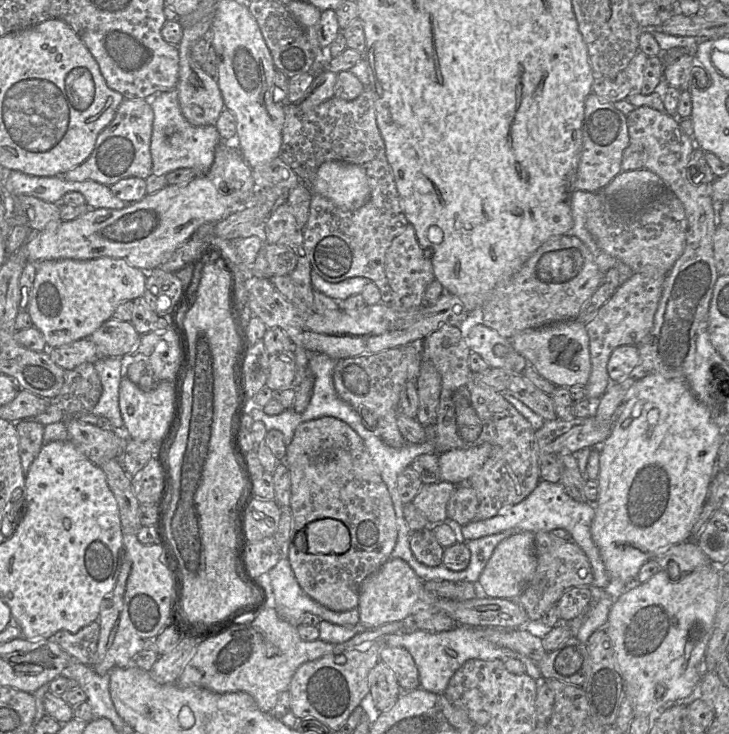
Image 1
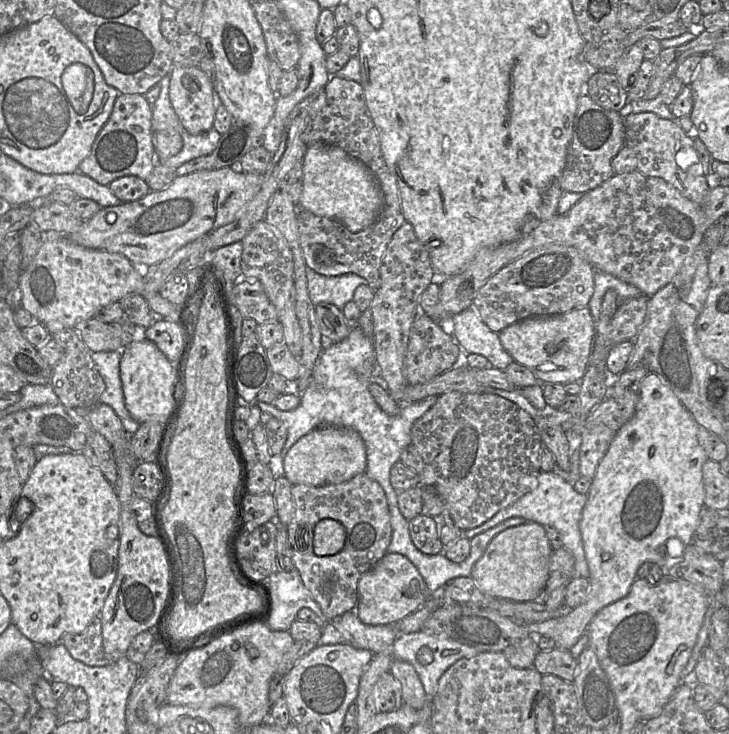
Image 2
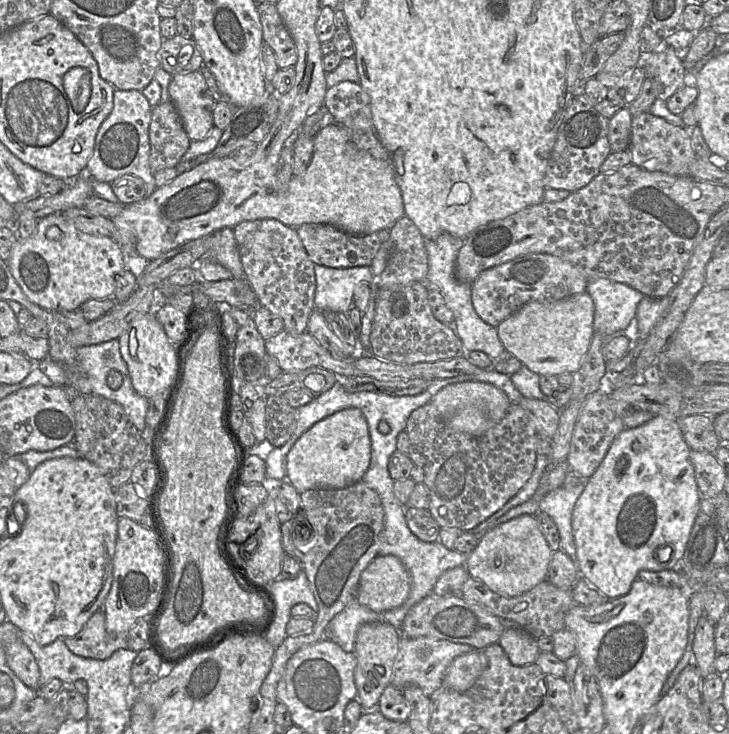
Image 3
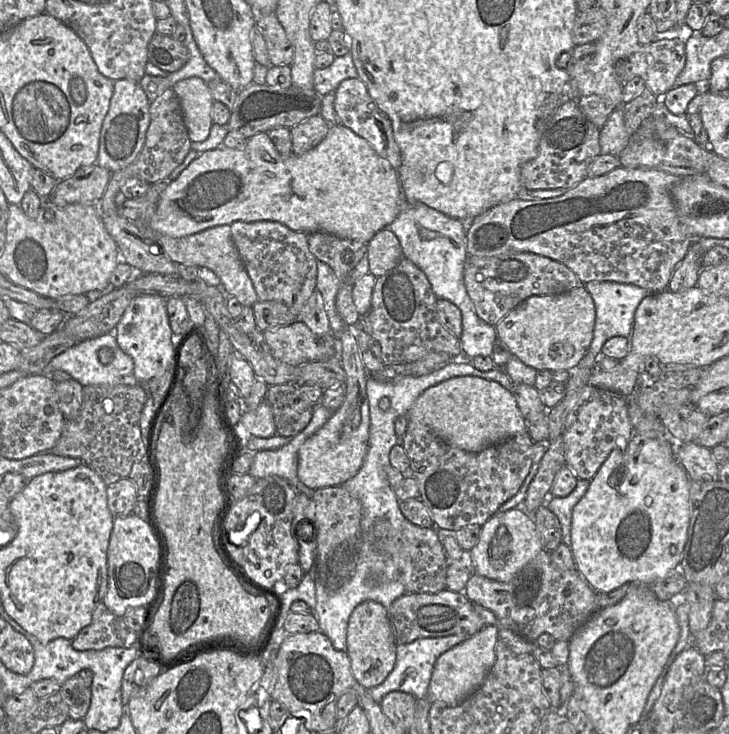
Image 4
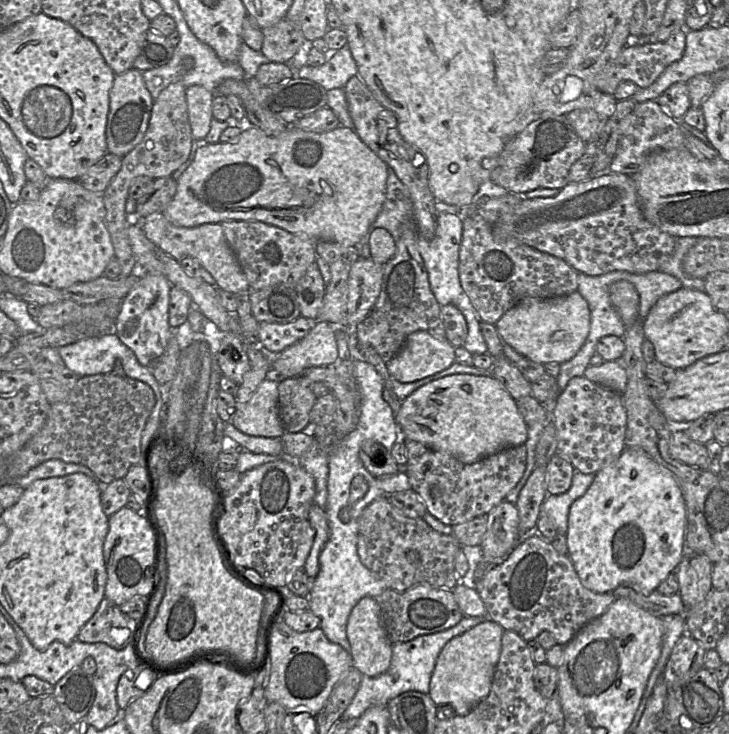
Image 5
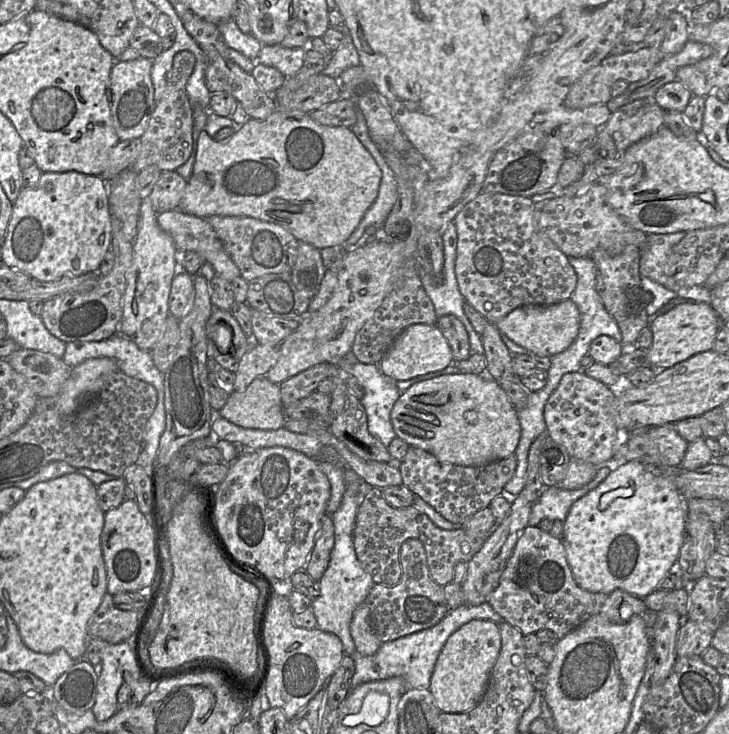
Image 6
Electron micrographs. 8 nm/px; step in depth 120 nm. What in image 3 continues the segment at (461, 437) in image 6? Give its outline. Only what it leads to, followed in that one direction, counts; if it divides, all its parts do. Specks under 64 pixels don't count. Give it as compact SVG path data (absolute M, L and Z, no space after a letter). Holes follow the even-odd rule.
M469 380L443 387L431 398L430 404L453 429L480 436L505 416L512 402L498 387L486 382Z

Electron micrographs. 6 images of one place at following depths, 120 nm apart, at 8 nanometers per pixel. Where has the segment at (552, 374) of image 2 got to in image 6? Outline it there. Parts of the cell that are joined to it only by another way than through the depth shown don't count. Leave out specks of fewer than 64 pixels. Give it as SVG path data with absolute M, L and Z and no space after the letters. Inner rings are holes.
M569 298L552 305L523 305L501 318L495 325L501 334L506 335L529 353L551 357L566 350L576 339L581 316L577 305Z

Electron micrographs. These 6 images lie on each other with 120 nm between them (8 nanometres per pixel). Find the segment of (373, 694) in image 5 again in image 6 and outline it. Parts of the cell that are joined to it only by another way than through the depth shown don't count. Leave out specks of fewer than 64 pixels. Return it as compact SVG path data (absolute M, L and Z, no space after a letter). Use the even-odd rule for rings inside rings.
M487 602L476 606L462 605L456 609L450 609L447 615L435 626L393 641L384 642L372 656L362 656L355 651L351 655L355 664L355 672L351 679L351 689L355 689L367 682L385 680L392 677L402 678L407 689L429 689L436 661L446 641L451 634L472 620L490 620L498 625L505 622Z

